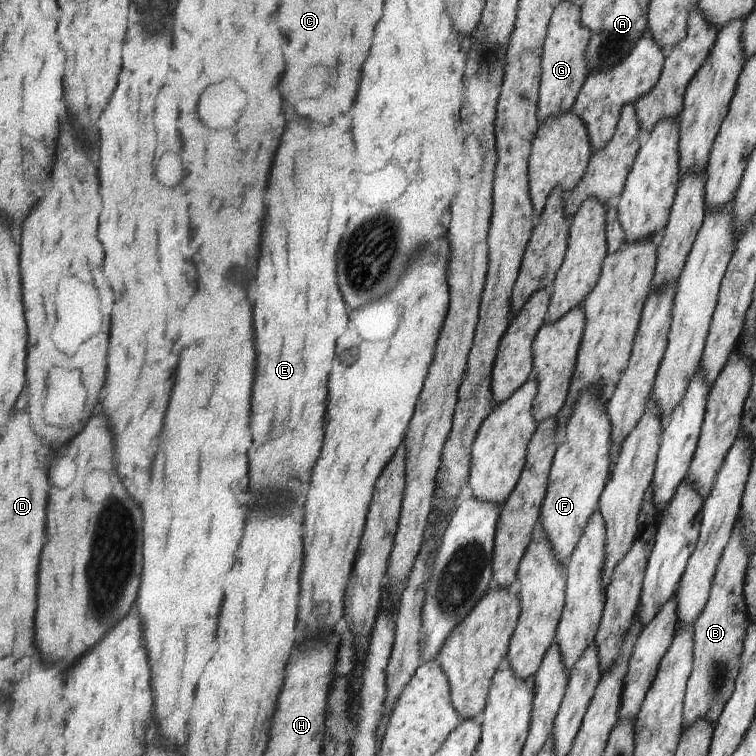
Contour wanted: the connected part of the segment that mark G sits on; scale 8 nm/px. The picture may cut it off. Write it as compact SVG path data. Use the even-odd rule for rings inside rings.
M554 2L541 47L541 74L536 102L538 123L543 122L545 118L570 111L587 75L585 56L583 56L587 42L589 42L589 30L581 26L579 22L579 7L575 6L573 2Z

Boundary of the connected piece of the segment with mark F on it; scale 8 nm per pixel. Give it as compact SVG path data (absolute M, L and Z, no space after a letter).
M589 388L577 396L569 420L555 436L555 452L547 476L547 488L539 510L539 524L551 546L553 558L563 566L571 556L576 542L608 481L609 472L609 418L603 402L599 402L597 390Z

